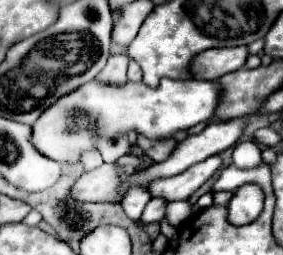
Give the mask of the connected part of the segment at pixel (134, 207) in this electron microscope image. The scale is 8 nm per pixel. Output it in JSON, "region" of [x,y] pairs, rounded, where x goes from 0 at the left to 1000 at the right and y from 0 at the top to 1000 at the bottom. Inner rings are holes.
{"region":[[[466,729],[466,737],[445,753],[438,784],[431,784],[431,824],[445,831],[445,847],[452,847],[459,863],[481,871],[481,863],[502,847],[502,824],[509,824],[516,800],[523,800],[523,753],[516,753],[516,737],[502,737],[502,729]]]}

